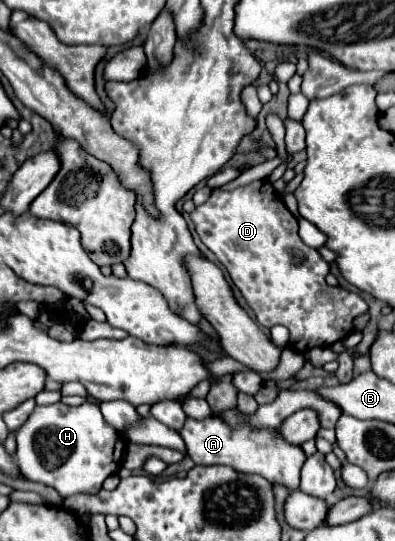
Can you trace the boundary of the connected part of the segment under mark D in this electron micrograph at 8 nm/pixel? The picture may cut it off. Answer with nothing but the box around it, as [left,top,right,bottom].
[191,181,367,351]

